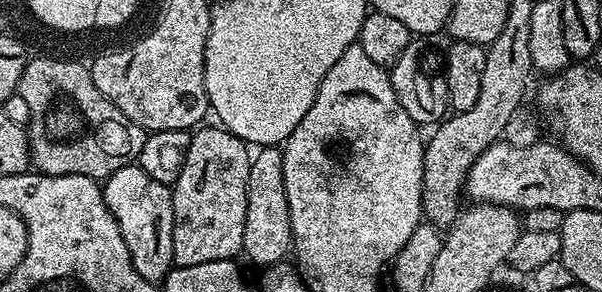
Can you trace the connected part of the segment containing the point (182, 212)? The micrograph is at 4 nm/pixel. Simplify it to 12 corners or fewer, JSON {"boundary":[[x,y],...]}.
{"boundary":[[191,133],[172,187],[174,266],[242,249],[252,150]]}

